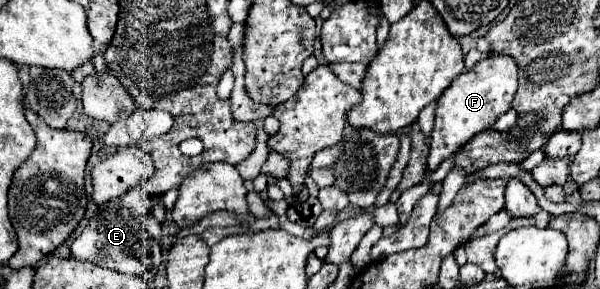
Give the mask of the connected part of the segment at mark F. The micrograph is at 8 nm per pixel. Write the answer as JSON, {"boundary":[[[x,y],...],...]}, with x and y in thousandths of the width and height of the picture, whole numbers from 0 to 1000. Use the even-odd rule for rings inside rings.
{"boundary":[[[822,190],[798,211],[788,239],[768,253],[755,294],[732,336],[725,439],[718,460],[718,529],[712,557],[715,606],[755,529],[762,529],[785,474],[815,446],[838,391],[852,377],[862,322],[862,225],[845,190]]]}

